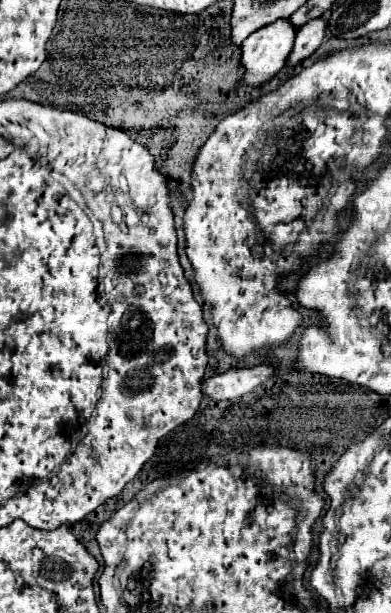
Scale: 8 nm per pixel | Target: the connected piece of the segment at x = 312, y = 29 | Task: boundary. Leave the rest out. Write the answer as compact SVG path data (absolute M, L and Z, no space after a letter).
M312 19L304 27L300 27L286 65L296 67L300 61L308 59L320 47L324 33L326 33L326 21L324 19Z

